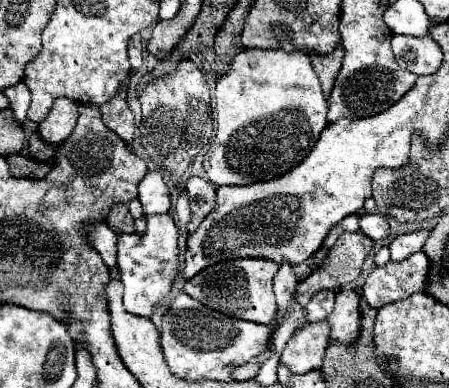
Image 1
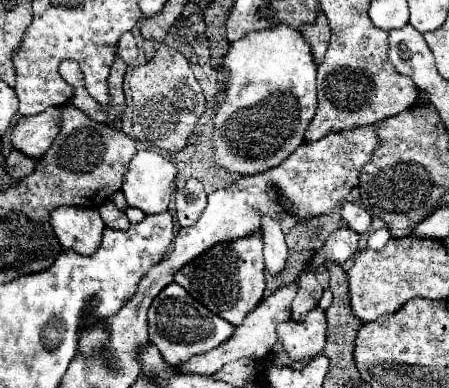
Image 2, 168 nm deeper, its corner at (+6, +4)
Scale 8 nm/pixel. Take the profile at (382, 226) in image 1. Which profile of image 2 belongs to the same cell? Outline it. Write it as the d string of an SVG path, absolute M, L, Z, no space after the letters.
M344 202L342 208L340 208L340 214L342 214L344 222L348 224L348 228L356 230L358 234L368 232L368 228L372 224L372 216L366 210L362 210L360 206L352 204L352 202Z

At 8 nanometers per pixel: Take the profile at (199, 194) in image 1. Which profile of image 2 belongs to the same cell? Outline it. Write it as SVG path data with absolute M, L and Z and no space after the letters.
M190 178L182 190L176 190L176 220L180 226L192 226L206 208L206 190L202 182Z

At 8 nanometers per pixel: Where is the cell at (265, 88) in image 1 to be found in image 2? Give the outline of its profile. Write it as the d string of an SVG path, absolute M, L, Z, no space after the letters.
M274 26L230 44L220 68L224 100L216 108L214 168L234 174L260 174L284 162L302 142L318 106L316 64L300 30Z

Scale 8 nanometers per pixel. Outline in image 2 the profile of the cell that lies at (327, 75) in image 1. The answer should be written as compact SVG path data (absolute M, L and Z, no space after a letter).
M324 12L318 14L318 20L312 26L302 28L302 36L308 42L308 46L312 48L314 62L320 64L324 60L324 52L328 50L328 42L330 42L330 26L328 26Z

